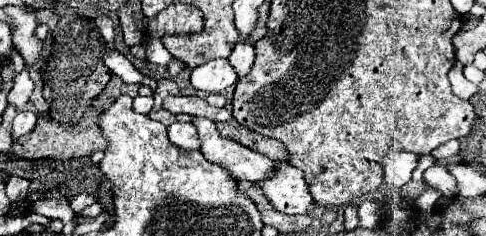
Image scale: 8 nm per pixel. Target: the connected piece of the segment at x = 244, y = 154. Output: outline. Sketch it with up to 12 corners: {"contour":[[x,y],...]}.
{"contour":[[193,117],[201,153],[237,181],[275,175],[275,161],[225,139],[215,123]]}

